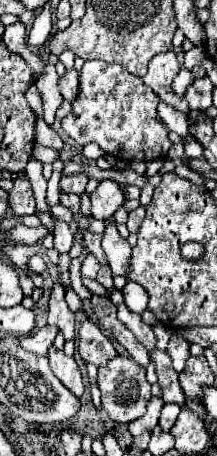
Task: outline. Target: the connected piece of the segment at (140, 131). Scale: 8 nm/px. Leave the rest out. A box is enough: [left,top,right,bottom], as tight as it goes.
[61,60,171,162]

